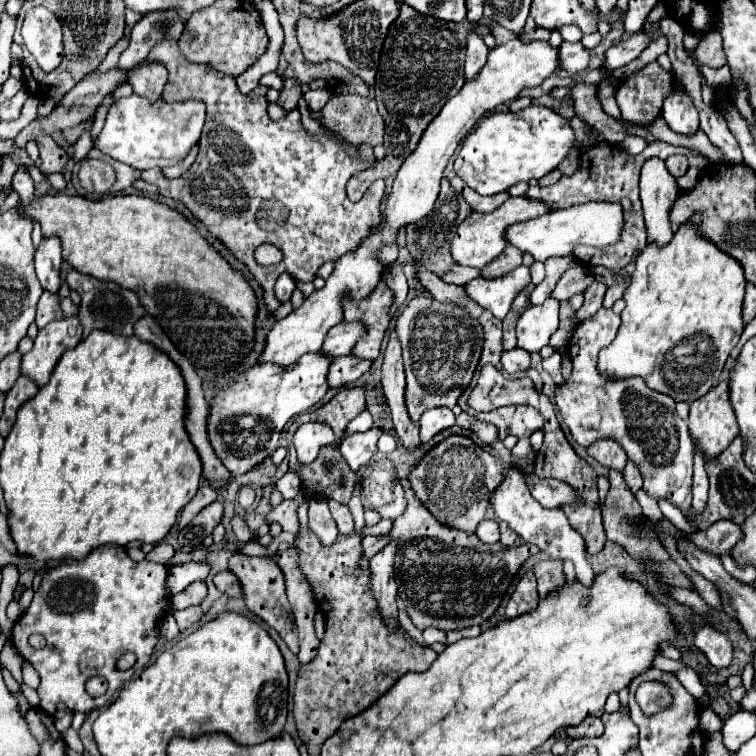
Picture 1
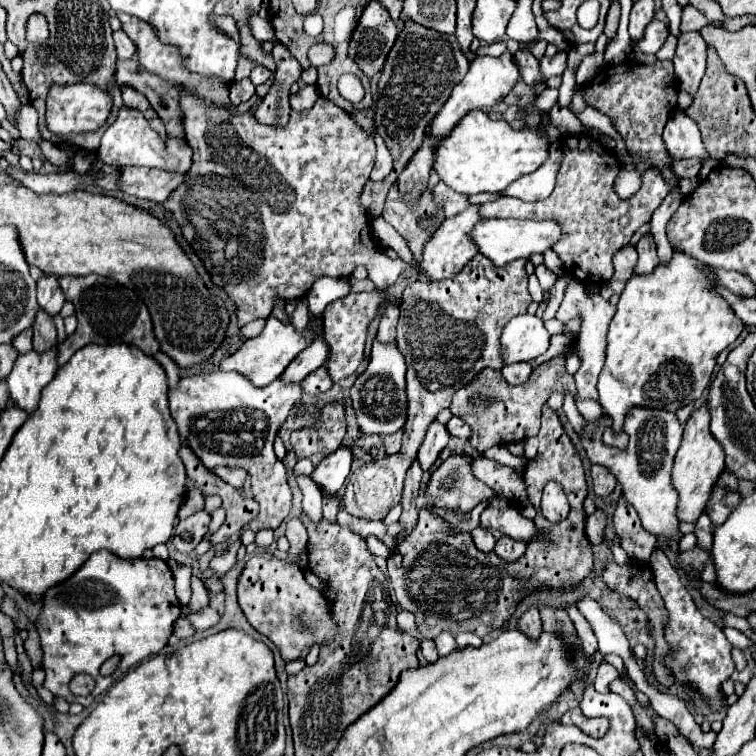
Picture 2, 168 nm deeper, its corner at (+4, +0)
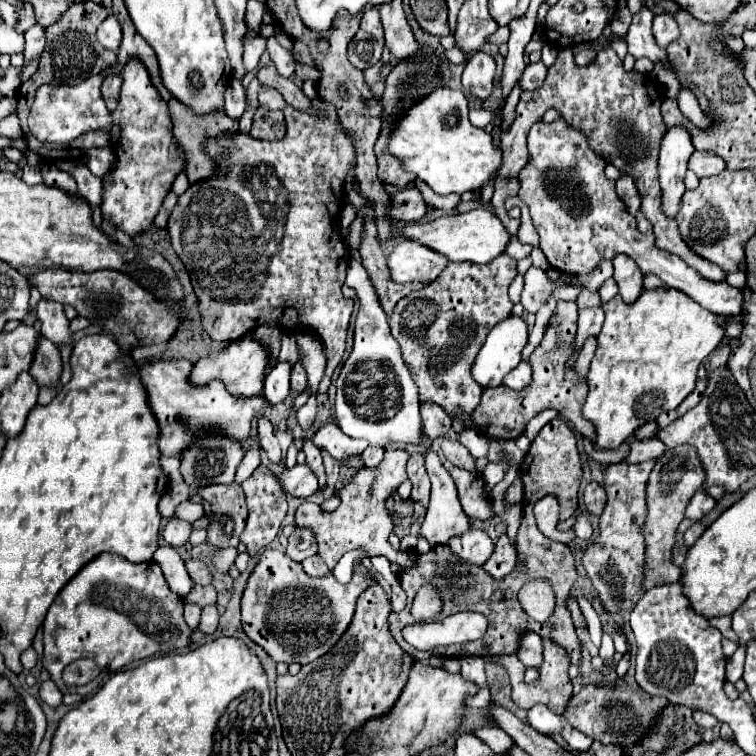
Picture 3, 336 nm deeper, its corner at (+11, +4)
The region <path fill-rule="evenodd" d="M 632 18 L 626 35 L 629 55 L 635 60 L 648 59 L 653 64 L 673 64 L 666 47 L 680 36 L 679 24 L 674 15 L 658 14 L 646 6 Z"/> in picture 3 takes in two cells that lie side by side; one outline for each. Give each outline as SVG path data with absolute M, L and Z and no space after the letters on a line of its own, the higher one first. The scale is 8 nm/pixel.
M646 6L632 17L629 33L626 35L629 55L632 55L635 60L648 59L653 64L673 64L671 58L668 57L666 48L657 45L653 35L652 21L654 16L654 9Z
M655 13L652 21L653 35L657 45L666 48L672 41L676 41L680 36L679 24L675 21L674 15L669 13Z

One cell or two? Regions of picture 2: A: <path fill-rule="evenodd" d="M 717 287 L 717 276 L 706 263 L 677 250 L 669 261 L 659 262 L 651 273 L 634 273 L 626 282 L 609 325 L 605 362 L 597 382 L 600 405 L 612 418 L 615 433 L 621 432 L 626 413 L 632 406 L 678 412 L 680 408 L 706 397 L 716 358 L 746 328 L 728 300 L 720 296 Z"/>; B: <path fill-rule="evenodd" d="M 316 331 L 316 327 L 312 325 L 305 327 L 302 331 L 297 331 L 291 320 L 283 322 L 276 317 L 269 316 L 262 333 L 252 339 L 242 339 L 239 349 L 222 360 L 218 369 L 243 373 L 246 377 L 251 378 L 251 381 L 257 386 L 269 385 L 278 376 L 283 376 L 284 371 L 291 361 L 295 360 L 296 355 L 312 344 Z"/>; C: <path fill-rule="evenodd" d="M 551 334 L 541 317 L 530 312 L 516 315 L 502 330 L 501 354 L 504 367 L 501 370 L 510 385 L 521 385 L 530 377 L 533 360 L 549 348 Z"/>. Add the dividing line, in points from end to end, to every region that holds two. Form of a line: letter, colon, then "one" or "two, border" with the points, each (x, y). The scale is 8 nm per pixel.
A: one
B: one
C: two, border (531, 363), (529, 361), (517, 361), (504, 364)

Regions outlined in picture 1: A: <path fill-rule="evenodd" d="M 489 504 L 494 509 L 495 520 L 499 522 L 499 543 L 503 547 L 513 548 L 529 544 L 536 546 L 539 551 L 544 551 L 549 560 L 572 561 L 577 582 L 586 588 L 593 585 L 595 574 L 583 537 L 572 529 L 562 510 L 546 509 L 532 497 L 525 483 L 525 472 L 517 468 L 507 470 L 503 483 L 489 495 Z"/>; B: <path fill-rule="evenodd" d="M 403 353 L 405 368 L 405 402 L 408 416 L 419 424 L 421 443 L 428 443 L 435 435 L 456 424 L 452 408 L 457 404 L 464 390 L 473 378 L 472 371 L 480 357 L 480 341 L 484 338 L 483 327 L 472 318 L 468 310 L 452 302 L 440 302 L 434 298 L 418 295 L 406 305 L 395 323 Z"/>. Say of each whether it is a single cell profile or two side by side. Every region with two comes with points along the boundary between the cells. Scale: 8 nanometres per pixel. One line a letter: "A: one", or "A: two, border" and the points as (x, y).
A: two, border (499, 522), (504, 521), (523, 543)
B: two, border (451, 408), (447, 406), (429, 408), (420, 417), (419, 423)

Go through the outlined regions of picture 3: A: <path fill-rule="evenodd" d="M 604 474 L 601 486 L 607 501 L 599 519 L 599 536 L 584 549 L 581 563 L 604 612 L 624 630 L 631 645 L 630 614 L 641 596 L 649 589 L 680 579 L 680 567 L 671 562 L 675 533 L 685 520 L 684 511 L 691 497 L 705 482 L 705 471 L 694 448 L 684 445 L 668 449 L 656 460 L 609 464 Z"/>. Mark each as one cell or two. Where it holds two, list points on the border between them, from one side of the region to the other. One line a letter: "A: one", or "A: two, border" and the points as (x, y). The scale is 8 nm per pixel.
A: two, border (656, 460), (645, 485), (645, 515), (640, 526), (644, 541), (641, 587), (645, 592)

